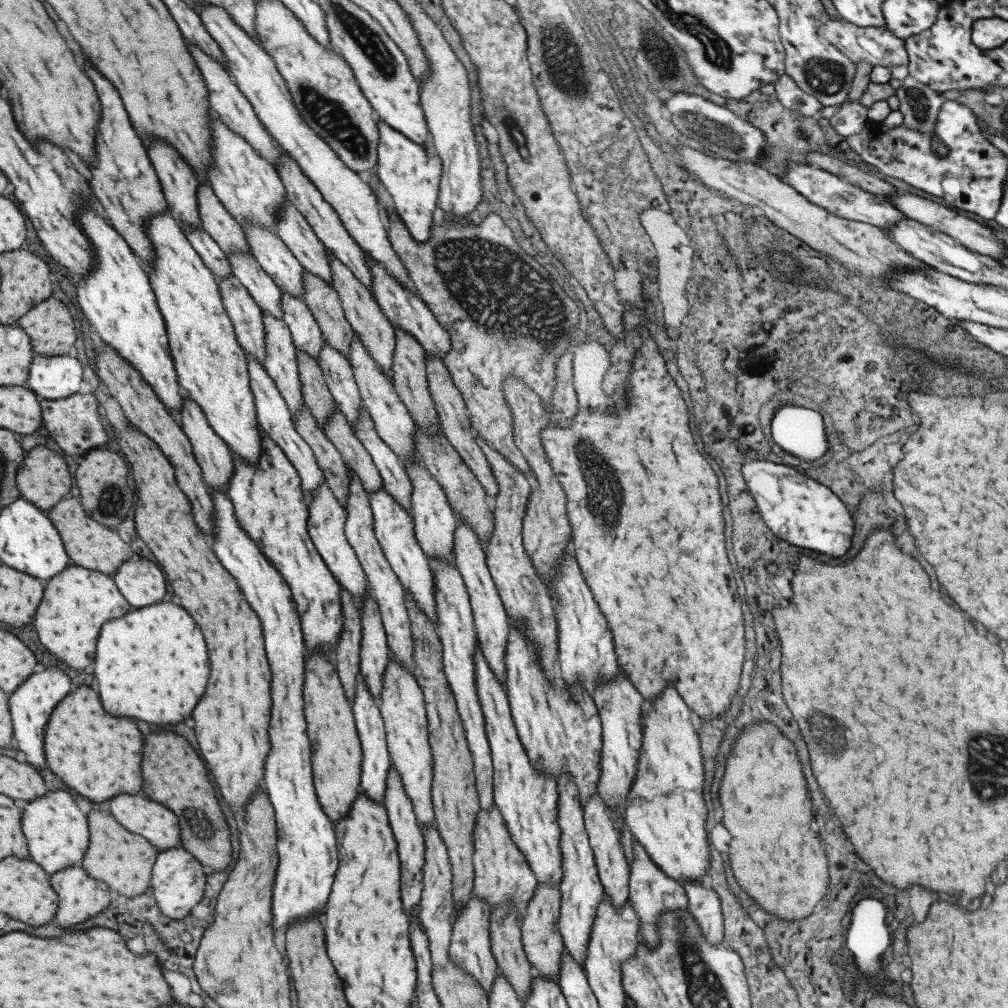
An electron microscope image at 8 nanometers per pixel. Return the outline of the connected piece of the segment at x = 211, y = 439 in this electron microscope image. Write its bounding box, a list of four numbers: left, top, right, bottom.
[177,394,234,493]

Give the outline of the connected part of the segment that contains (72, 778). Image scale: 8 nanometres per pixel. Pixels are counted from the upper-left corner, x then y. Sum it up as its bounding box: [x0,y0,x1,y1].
[43,686,141,802]

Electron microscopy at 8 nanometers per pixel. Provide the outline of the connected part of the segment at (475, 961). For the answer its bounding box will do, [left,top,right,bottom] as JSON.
[448,896,498,997]

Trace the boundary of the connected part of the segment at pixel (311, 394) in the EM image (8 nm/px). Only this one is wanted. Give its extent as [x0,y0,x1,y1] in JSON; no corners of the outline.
[295,348,334,430]

